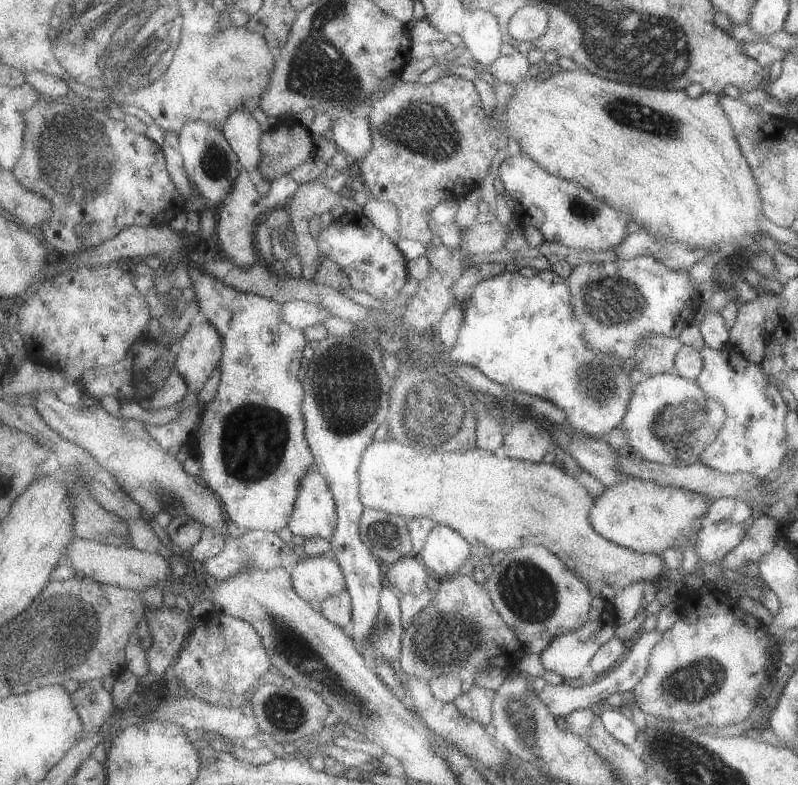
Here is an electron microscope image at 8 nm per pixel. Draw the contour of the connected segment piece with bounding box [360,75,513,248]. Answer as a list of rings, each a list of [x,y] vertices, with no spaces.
[[[455,75],[443,76],[430,84],[397,79],[365,112],[372,127],[373,148],[367,157],[360,161],[360,184],[369,191],[371,198],[397,206],[401,216],[399,230],[403,239],[419,242],[428,248],[435,231],[427,225],[427,214],[431,214],[431,210],[443,200],[455,196],[460,201],[477,190],[487,178],[497,152],[507,146],[508,140],[501,132],[499,124],[505,112],[505,104],[513,92],[513,85],[507,82],[501,86],[498,111],[487,116],[475,90],[477,84]]]

